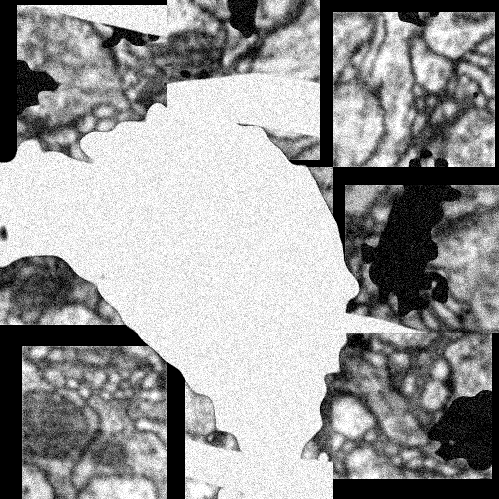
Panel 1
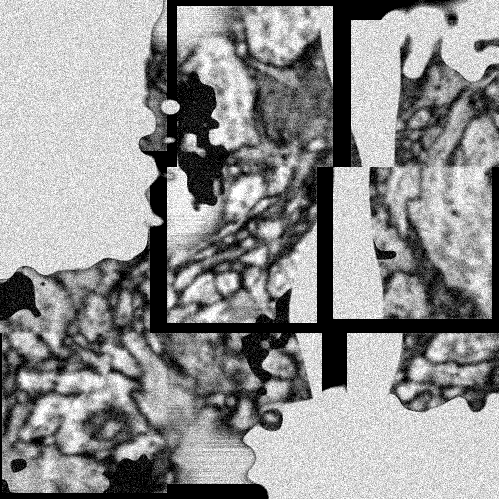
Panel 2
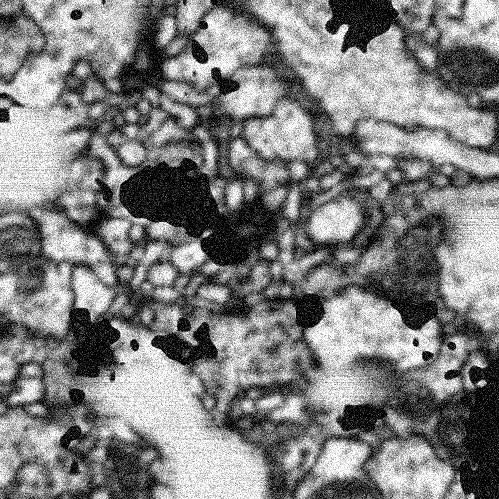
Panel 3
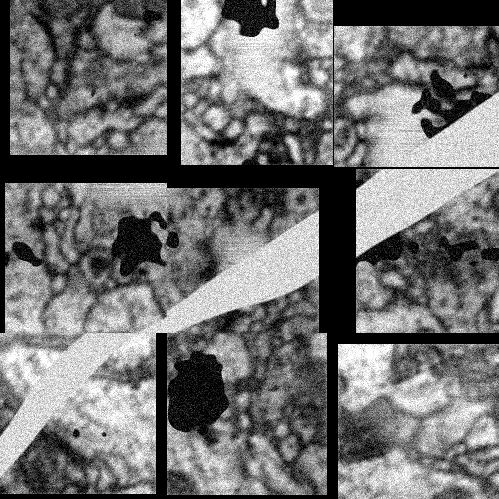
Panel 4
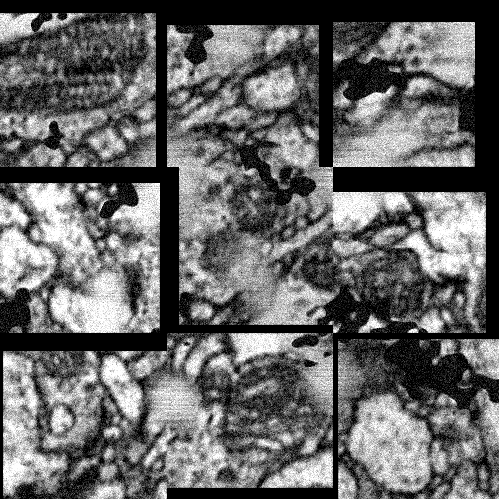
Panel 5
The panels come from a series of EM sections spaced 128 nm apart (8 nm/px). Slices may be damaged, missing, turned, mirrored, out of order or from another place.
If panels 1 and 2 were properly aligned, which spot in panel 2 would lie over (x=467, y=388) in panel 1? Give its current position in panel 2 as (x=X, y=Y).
(x=211, y=292)

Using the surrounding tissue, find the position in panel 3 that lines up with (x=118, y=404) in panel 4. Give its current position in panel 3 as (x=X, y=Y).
(x=357, y=86)

